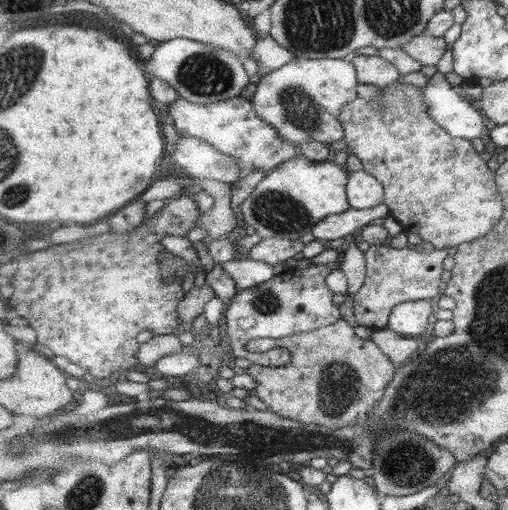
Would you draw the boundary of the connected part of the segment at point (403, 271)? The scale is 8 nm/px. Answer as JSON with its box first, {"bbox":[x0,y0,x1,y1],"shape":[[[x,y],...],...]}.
{"bbox":[353,244,449,330],"shape":[[[379,244],[370,246],[366,251],[367,279],[364,287],[353,297],[354,315],[359,324],[372,330],[385,329],[388,327],[393,309],[400,303],[415,300],[438,300],[441,296],[441,275],[443,275],[443,263],[449,253],[445,249],[434,248],[430,252],[427,250],[416,251],[416,248],[397,249],[389,244]]]}

